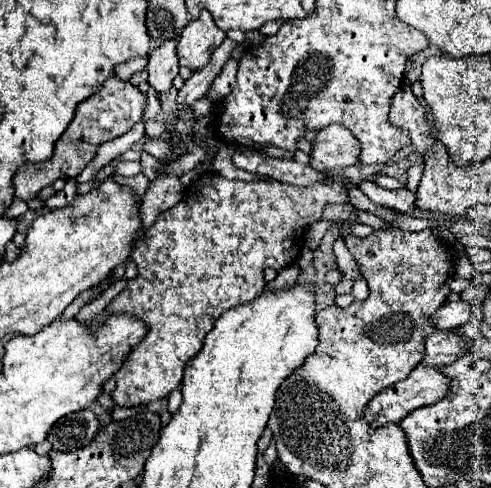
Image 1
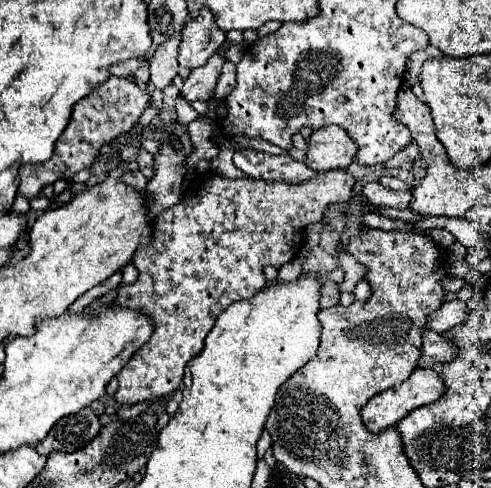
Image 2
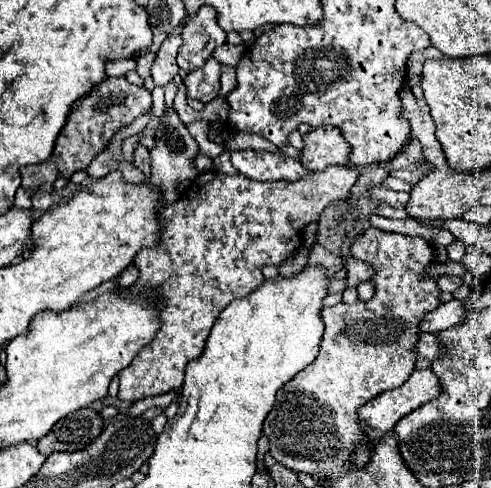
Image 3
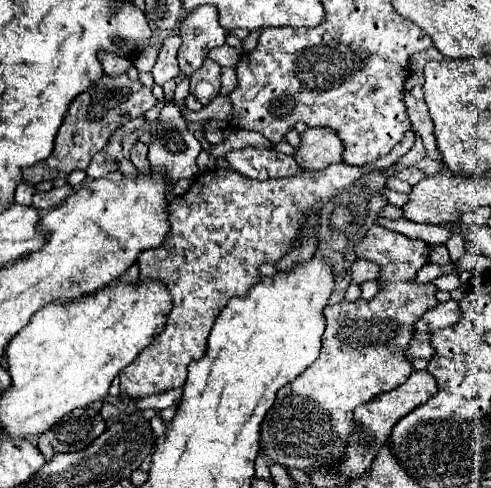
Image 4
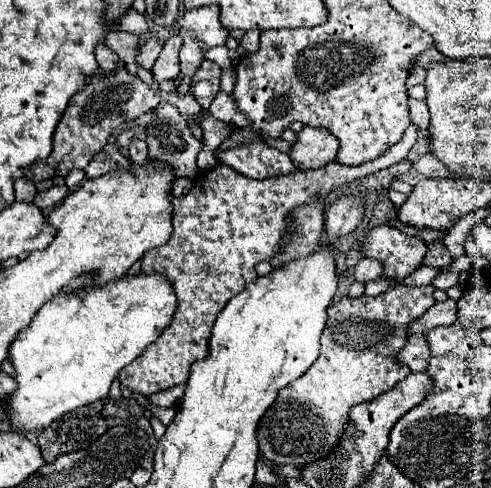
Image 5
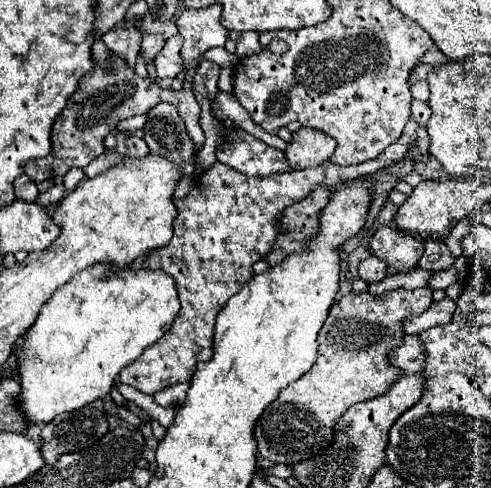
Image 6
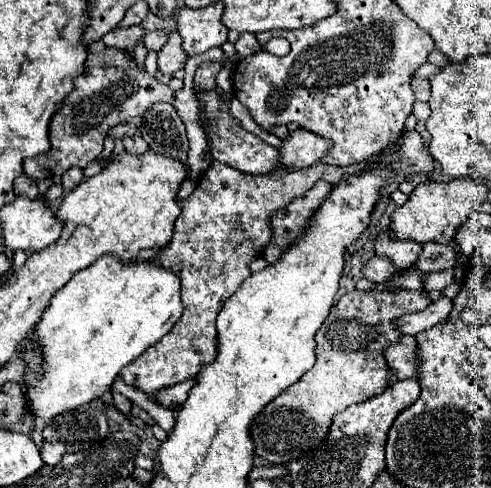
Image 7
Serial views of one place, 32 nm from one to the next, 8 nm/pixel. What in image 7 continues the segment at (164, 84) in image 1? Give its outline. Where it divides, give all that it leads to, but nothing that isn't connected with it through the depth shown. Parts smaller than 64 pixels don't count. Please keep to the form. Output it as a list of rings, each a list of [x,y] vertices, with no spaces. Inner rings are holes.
[[[174,32],[168,38],[168,42],[162,46],[162,50],[158,52],[158,68],[164,74],[172,76],[174,70],[182,70],[186,66],[186,60],[188,60],[188,56],[182,50],[182,38],[178,32]]]

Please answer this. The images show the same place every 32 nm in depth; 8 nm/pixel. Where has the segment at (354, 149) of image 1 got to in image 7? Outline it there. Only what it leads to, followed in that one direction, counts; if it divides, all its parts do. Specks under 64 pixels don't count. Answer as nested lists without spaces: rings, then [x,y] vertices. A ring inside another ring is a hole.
[[[298,128],[282,140],[280,146],[280,164],[288,170],[302,170],[320,162],[328,154],[328,140],[312,136],[312,132]]]

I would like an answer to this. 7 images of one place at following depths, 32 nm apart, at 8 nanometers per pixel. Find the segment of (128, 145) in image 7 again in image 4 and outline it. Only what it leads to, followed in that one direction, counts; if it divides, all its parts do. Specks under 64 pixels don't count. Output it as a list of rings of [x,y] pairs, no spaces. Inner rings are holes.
[[[136,142],[134,148],[132,148],[132,154],[130,154],[130,160],[136,164],[138,170],[148,172],[150,170],[150,164],[148,164],[148,146],[144,142]]]

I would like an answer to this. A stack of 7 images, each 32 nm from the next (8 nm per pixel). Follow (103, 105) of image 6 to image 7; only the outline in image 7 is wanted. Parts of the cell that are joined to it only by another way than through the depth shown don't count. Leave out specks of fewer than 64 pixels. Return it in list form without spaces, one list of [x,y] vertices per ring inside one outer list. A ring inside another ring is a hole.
[[[110,46],[98,54],[88,52],[84,74],[74,80],[74,90],[64,98],[64,104],[58,108],[56,116],[52,116],[50,120],[50,128],[48,128],[50,150],[34,158],[34,166],[30,168],[26,166],[26,174],[28,176],[48,176],[48,174],[62,176],[72,166],[84,168],[86,164],[94,162],[94,158],[102,152],[104,138],[112,126],[124,124],[128,118],[142,116],[146,108],[156,102],[172,104],[182,116],[186,124],[186,134],[190,140],[190,152],[188,152],[190,178],[198,182],[212,162],[206,158],[204,132],[200,132],[200,126],[196,124],[198,108],[196,108],[196,100],[192,100],[192,86],[186,84],[184,90],[172,92],[156,76],[150,76],[144,68],[138,68],[134,54],[118,50],[118,48],[110,48]]]

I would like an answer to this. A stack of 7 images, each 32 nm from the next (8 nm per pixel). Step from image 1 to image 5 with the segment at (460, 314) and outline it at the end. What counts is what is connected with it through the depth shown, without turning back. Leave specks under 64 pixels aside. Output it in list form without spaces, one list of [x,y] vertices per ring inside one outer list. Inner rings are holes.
[[[446,298],[444,302],[436,302],[432,308],[428,308],[428,312],[424,312],[420,318],[412,320],[412,324],[408,324],[408,334],[428,332],[436,326],[448,326],[452,320],[456,320],[456,302]]]

